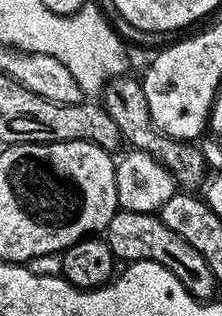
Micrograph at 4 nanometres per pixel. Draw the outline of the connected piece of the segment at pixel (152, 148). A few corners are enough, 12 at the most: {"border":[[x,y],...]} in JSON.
{"border":[[116,76],[102,107],[133,149],[149,152],[184,190],[206,180],[195,143],[159,132],[143,83]]}

